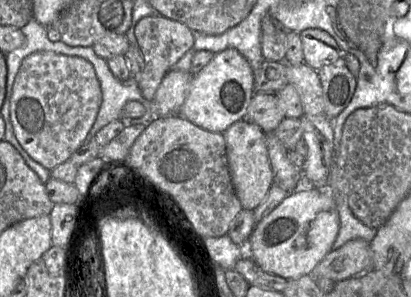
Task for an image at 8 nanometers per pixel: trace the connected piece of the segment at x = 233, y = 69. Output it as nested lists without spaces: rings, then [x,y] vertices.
[[[228,48],[216,53],[198,74],[192,76],[190,87],[179,115],[207,131],[224,133],[233,123],[244,118],[254,93],[255,75],[250,64],[238,50]]]

